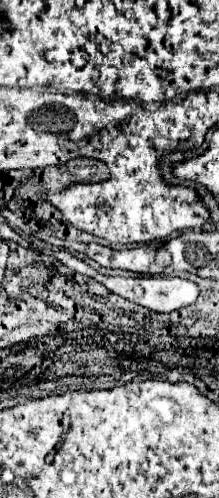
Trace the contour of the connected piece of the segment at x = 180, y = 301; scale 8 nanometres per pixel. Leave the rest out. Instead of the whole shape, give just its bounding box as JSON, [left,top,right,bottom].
[103,278,199,312]

